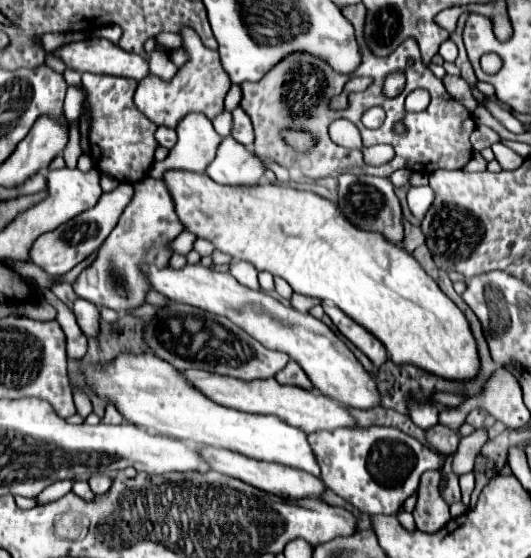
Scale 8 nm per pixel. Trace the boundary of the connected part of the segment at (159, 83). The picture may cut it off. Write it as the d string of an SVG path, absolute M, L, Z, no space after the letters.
M182 26L178 34L182 36L182 48L188 54L188 62L182 68L178 68L172 80L162 80L156 74L148 74L138 84L138 90L134 94L138 110L142 110L154 124L170 128L176 128L178 122L190 112L202 112L210 120L216 118L220 112L224 112L224 98L232 86L226 70L222 70L216 50L206 48L200 36L190 26Z

